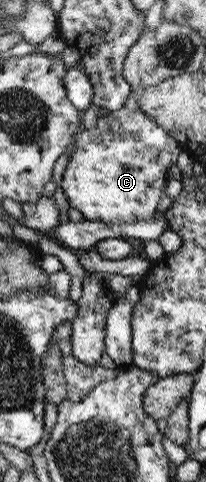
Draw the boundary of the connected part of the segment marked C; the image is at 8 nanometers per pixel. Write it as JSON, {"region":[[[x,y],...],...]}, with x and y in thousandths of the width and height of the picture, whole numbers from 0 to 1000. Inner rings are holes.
{"region":[[[636,191],[636,199],[587,226],[529,232],[510,243],[481,243],[471,263],[442,270],[408,268],[369,290],[364,315],[325,340],[296,384],[335,423],[388,436],[413,456],[568,465],[714,456],[723,440],[743,444],[762,423],[782,419],[820,344],[869,340],[879,307],[864,293],[709,239],[675,212],[646,207],[650,193]]]}

